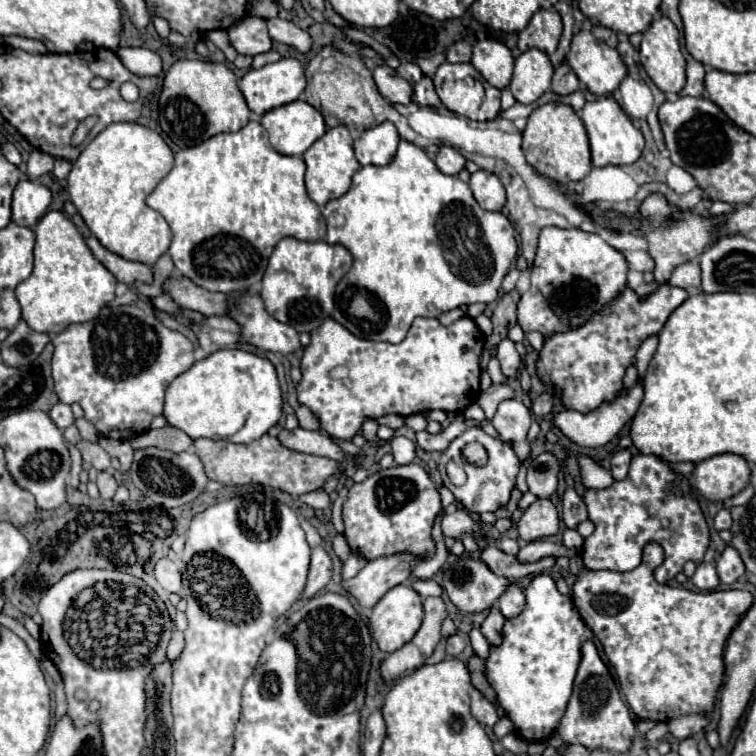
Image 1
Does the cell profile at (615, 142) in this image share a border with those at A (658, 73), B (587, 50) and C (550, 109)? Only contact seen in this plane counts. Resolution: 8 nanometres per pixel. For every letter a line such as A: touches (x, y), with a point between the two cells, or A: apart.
A: apart
B: touches (604, 95)
C: touches (588, 139)

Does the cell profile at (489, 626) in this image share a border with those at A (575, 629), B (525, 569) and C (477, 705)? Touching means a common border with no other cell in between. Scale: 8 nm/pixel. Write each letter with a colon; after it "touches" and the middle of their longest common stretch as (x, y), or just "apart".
A: touches (500, 634)
B: apart
C: apart

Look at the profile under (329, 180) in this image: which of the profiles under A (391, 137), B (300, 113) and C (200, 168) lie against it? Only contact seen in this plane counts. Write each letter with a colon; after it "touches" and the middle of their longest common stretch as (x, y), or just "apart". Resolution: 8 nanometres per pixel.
A: touches (354, 153)
B: touches (314, 142)
C: touches (305, 186)

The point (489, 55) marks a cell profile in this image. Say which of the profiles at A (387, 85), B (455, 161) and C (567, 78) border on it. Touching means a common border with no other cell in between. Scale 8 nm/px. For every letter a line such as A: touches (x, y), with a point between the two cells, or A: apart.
A: apart
B: apart
C: apart

